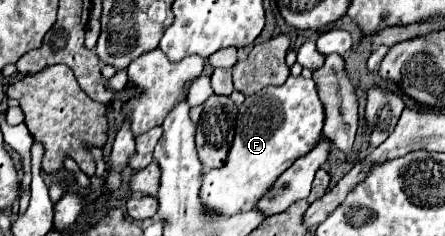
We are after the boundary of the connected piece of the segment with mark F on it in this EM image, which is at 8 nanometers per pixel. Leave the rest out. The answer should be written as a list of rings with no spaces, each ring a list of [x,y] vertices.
[[[289,76],[283,86],[267,86],[245,98],[239,106],[237,132],[229,156],[221,168],[201,174],[201,202],[209,214],[241,214],[257,206],[257,200],[273,188],[275,180],[299,156],[307,154],[323,128],[323,104],[313,80]]]

